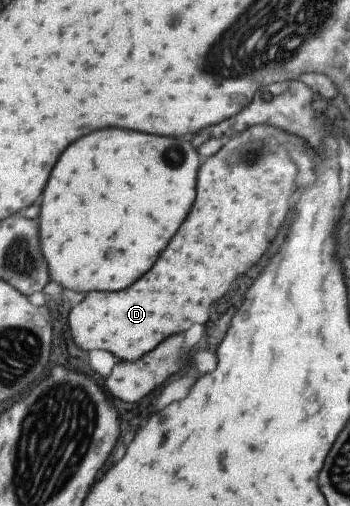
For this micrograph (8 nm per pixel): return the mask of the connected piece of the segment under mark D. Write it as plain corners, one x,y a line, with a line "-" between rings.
255,125
249,131
235,135
215,155
207,157
199,165
197,195
193,207
179,225
177,233
169,239
167,247
159,253
153,267
127,289
121,289
117,293
89,293
77,307
71,309
69,327
79,349
103,349
121,361
131,361
153,349
161,339
185,331
193,323
207,321
209,303
219,299
227,291
231,281
239,273
247,271
257,261
257,257
263,255
289,211
287,199
295,189
295,167
287,157
283,139
285,133
281,133
279,129

